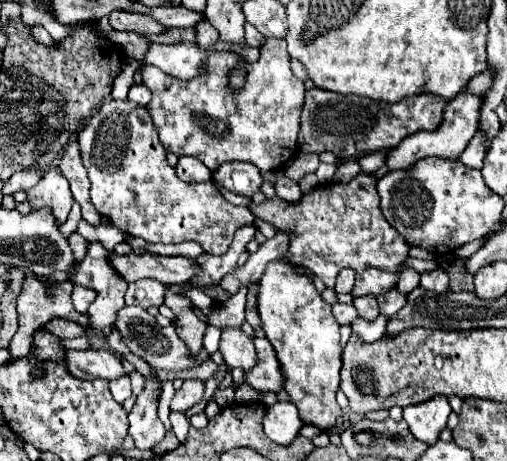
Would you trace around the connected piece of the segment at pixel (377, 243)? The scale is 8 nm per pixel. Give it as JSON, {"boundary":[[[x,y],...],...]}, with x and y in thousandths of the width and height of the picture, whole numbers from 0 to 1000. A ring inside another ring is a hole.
{"boundary":[[[710,373],[686,399],[639,395],[615,416],[600,421],[592,438],[572,443],[544,430],[521,434],[517,443],[493,438],[489,451],[501,473],[540,486],[548,499],[572,508],[564,564],[615,586],[643,625],[659,625],[659,607],[675,581],[698,581],[718,590],[726,581],[746,581],[757,590],[781,590],[789,573],[805,560],[809,529],[777,503],[750,456],[750,425],[742,412],[742,382]]]}

